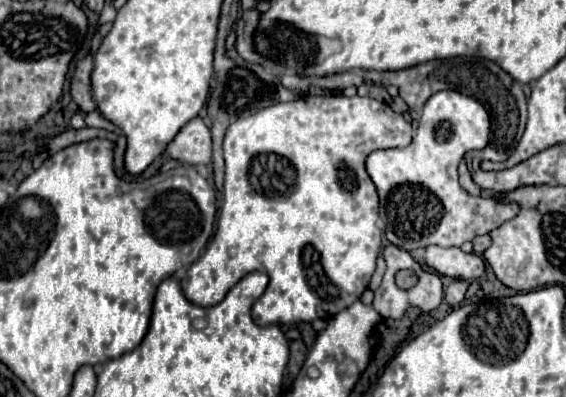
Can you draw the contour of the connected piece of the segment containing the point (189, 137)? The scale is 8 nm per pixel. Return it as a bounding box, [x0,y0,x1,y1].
[165,117,211,165]

